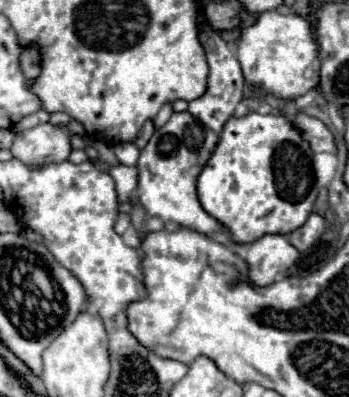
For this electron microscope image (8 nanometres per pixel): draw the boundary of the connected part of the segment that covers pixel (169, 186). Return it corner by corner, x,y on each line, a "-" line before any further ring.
174,112
166,126
156,130
146,148
140,152
140,182
136,194
146,212
158,216
164,224
174,222
176,226
184,226
200,234
226,232
226,228
202,208
196,196
196,180
210,160
216,144
218,134
210,132
210,128
206,128
204,124
198,124
198,120
190,116
190,112

